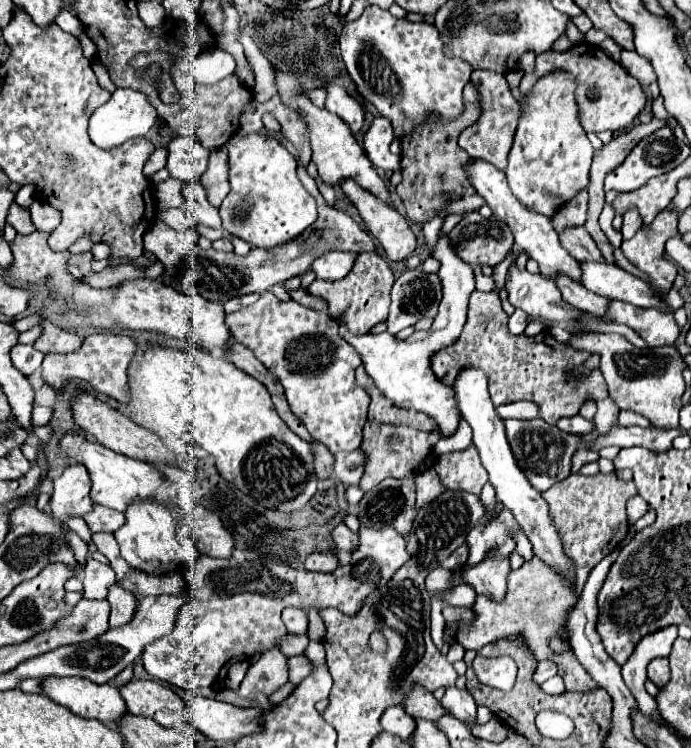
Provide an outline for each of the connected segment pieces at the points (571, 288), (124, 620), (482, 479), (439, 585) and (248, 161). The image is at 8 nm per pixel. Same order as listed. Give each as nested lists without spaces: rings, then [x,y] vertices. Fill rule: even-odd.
[[[556,274],[554,276],[554,284],[558,286],[558,290],[562,292],[562,298],[572,304],[574,308],[592,312],[594,316],[600,316],[600,312],[604,312],[604,304],[608,304],[608,300],[604,300],[602,296],[596,296],[594,292],[586,290],[580,282],[568,278],[566,274]]]
[[[114,584],[110,588],[110,594],[108,594],[106,600],[110,602],[110,608],[112,608],[112,612],[110,612],[110,628],[124,626],[134,618],[138,600],[136,600],[136,596],[132,592],[126,592],[124,588],[120,588],[120,584]]]
[[[466,448],[462,452],[444,454],[434,464],[436,472],[440,472],[440,478],[450,488],[462,488],[472,494],[480,494],[482,486],[488,480],[488,474],[484,472],[484,466],[480,464],[480,456],[476,448]]]
[[[444,568],[432,570],[432,574],[426,576],[425,584],[427,591],[431,594],[450,588],[450,570],[444,570]]]
[[[268,134],[232,136],[228,148],[230,194],[220,206],[224,230],[252,246],[272,248],[296,238],[316,220],[316,200],[306,192],[296,174],[294,156]]]

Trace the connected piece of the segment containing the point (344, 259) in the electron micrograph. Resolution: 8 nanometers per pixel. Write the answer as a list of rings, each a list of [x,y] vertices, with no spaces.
[[[328,252],[312,264],[312,272],[318,280],[340,280],[350,272],[354,258],[352,252]]]

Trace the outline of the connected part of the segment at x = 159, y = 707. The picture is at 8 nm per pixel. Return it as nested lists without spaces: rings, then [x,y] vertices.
[[[130,680],[118,688],[126,702],[130,714],[146,716],[156,720],[160,726],[176,728],[186,724],[184,708],[186,704],[166,686],[154,680]]]

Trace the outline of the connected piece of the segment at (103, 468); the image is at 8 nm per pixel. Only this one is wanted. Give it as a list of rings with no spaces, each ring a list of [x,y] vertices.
[[[66,432],[60,438],[60,452],[74,464],[82,464],[88,470],[88,476],[92,480],[90,500],[94,504],[102,504],[106,508],[122,512],[128,500],[156,498],[158,502],[166,502],[176,496],[176,488],[170,482],[166,482],[152,464],[116,454],[98,442],[90,442],[84,432]]]

